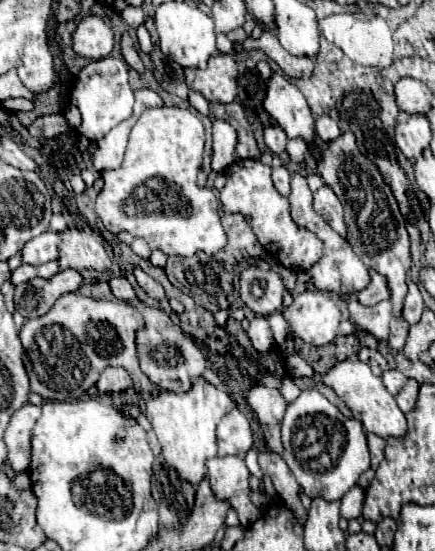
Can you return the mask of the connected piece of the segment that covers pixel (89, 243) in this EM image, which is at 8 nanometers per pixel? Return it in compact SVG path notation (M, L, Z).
M71 228L63 232L63 242L59 248L59 266L65 268L87 268L87 270L109 270L111 258L105 246L95 240L95 234L83 228Z

